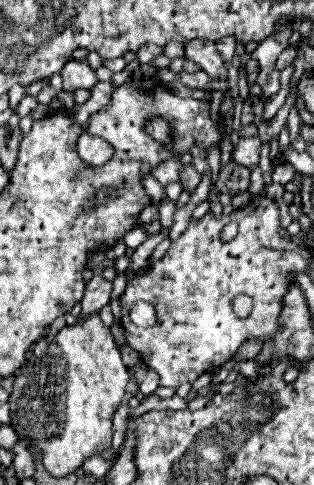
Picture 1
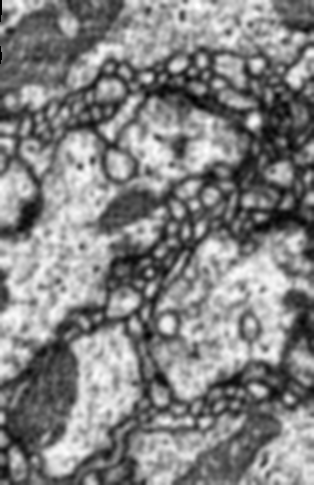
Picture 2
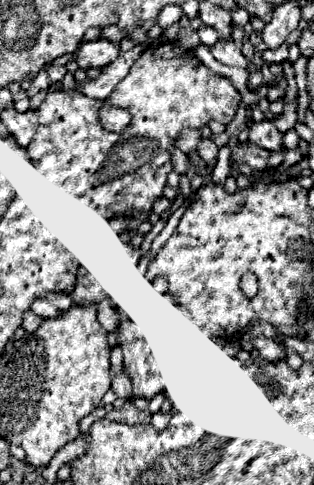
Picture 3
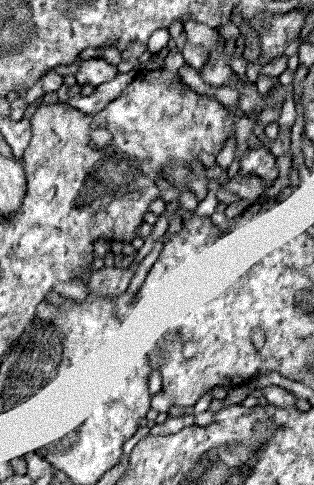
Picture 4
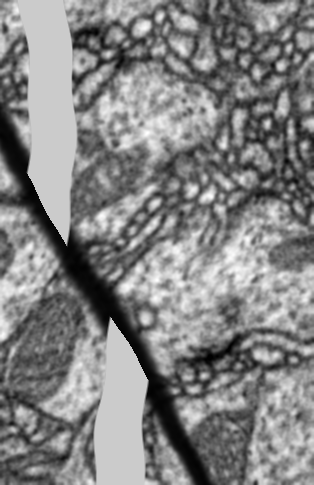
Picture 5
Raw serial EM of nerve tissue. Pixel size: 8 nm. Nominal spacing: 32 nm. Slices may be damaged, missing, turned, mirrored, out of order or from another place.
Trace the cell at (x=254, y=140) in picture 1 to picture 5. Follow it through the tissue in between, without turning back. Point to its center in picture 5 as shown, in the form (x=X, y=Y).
(x=255, y=154)

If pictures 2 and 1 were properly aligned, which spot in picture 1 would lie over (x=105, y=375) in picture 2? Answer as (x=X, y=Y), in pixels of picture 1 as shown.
(x=91, y=363)

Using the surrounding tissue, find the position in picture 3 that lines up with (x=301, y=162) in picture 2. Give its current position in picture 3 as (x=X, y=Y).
(x=281, y=122)

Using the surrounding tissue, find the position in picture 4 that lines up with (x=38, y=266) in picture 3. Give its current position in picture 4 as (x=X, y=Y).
(x=53, y=259)

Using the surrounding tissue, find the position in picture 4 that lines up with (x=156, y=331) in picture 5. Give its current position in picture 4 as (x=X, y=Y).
(x=196, y=360)

